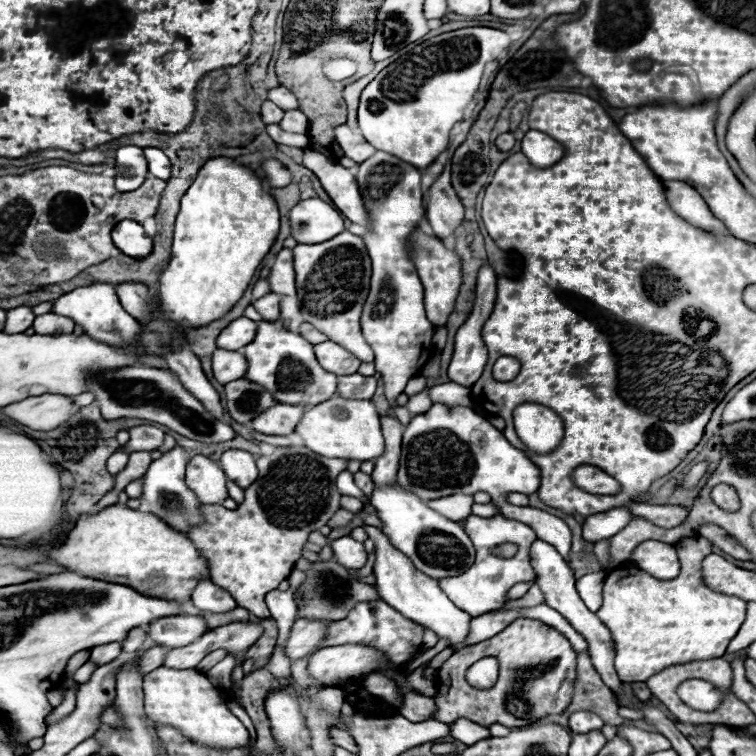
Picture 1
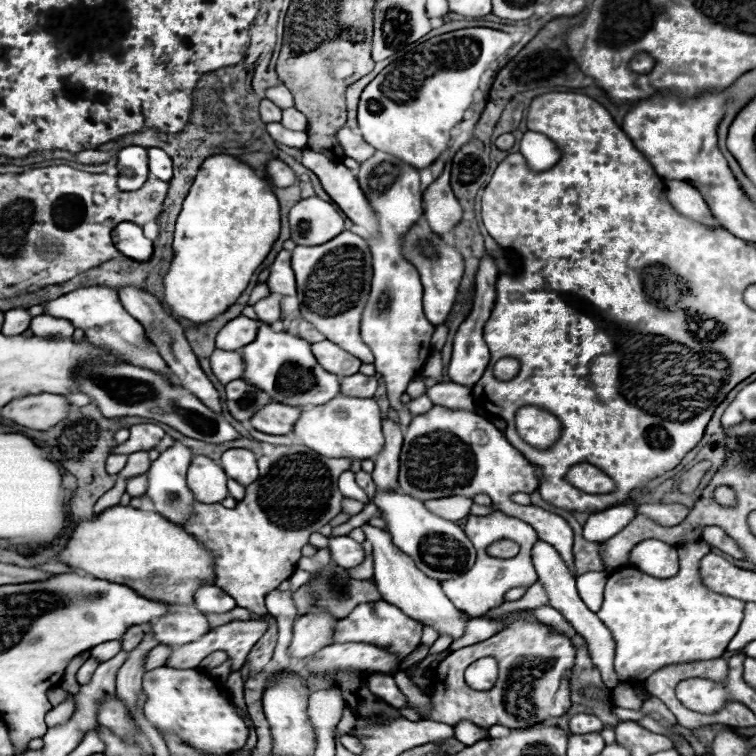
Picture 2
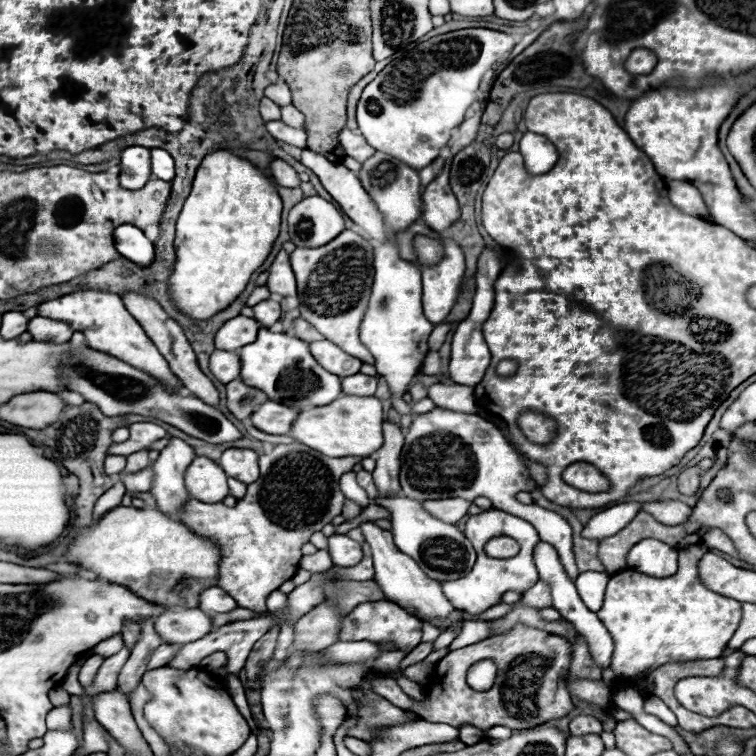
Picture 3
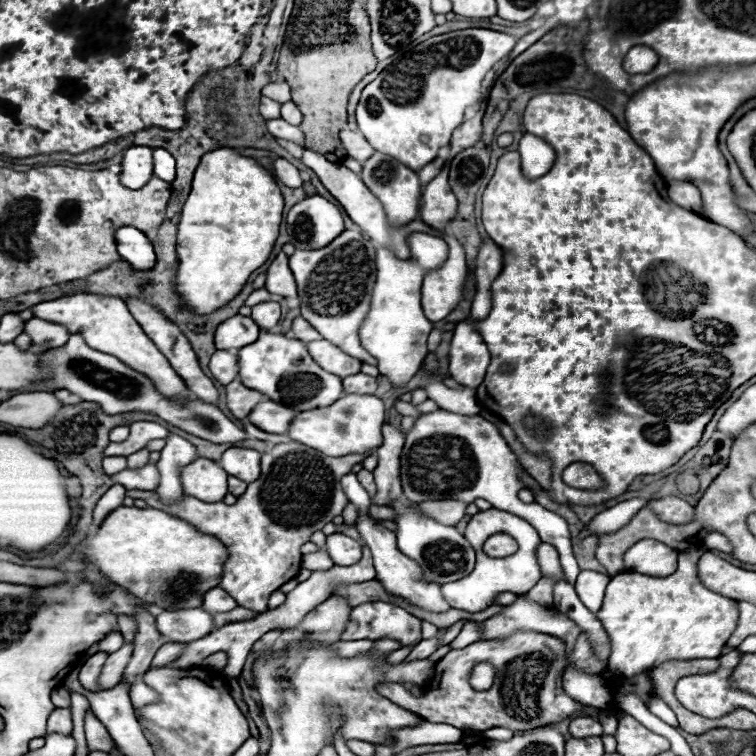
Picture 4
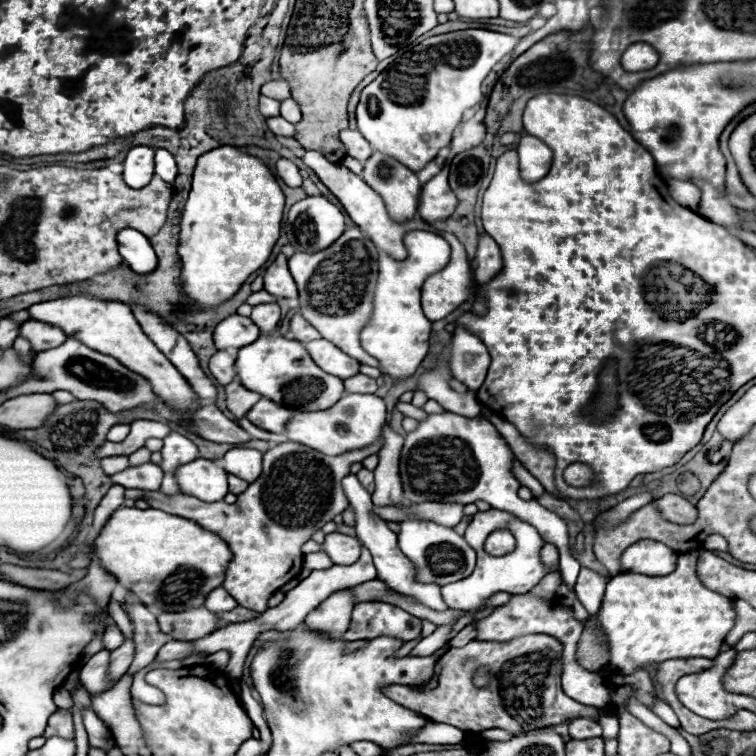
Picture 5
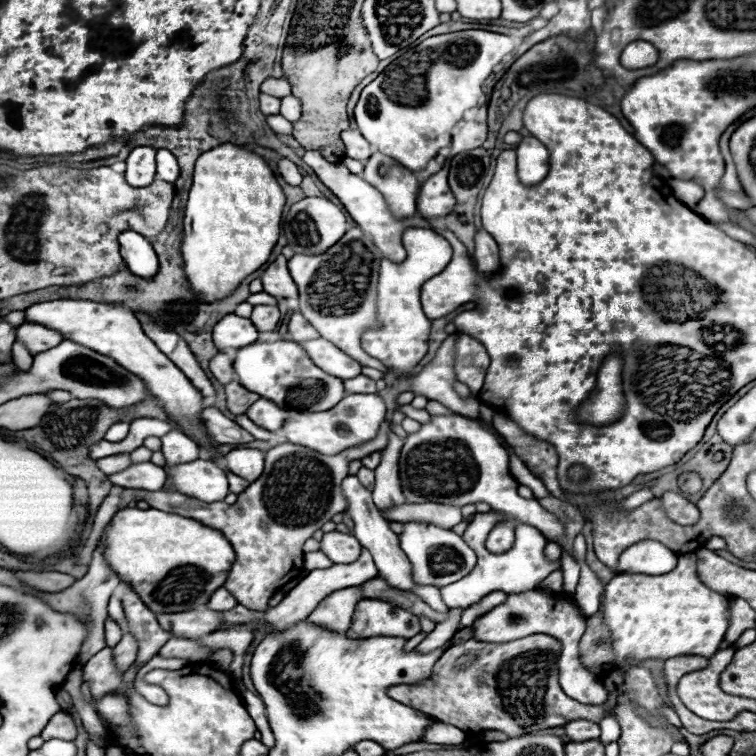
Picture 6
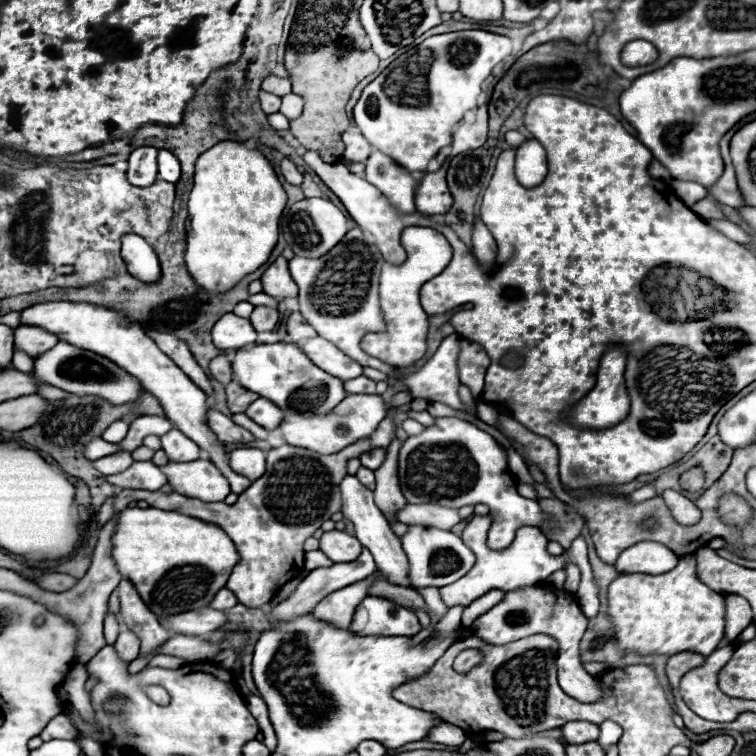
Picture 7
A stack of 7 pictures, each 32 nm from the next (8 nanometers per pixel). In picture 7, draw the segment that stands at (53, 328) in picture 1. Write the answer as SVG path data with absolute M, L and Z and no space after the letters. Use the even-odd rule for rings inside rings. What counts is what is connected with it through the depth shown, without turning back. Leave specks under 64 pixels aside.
M18 326L14 330L14 344L26 352L32 360L36 360L38 356L42 356L42 352L48 352L50 348L54 348L54 344L58 344L58 338L42 328L36 326Z

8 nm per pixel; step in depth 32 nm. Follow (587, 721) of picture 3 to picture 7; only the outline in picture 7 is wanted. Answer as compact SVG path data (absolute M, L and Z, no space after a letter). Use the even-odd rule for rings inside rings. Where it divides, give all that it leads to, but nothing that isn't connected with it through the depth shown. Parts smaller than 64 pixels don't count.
M576 720L562 726L562 736L566 744L586 744L598 740L598 726L592 722Z

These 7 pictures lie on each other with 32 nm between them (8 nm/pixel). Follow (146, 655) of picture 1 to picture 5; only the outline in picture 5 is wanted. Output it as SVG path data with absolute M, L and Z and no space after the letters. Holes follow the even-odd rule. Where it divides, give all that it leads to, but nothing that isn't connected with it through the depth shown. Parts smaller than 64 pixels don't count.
M170 640L166 642L160 652L158 652L158 660L176 660L176 658L186 658L194 654L194 642L182 642L182 640Z

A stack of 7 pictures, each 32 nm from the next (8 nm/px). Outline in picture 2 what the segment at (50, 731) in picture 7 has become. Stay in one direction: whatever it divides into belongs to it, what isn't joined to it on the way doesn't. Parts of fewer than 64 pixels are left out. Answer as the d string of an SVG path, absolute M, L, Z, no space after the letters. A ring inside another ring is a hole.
M70 694L66 702L62 702L60 706L54 706L48 714L46 714L46 724L48 728L56 728L56 726L62 726L70 720L70 716L74 714L74 696Z

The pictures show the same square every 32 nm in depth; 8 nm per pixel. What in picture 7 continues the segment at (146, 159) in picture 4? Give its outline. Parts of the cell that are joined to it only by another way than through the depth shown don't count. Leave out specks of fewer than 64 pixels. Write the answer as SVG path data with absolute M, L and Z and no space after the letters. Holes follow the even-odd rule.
M142 146L136 148L128 158L128 180L134 186L150 186L156 180L158 174L158 148Z

